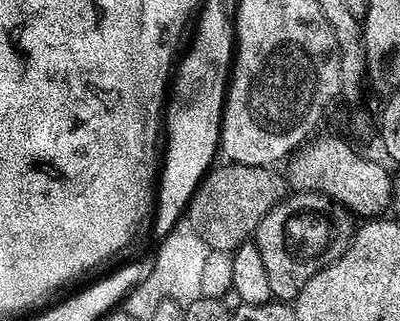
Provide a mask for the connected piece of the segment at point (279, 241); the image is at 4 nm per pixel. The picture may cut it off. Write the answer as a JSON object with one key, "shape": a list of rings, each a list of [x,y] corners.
{"shape":[[[313,192],[291,193],[260,220],[256,241],[268,272],[268,284],[277,301],[293,303],[316,272],[335,262],[349,248],[356,229],[350,221],[352,215],[346,207]]]}

